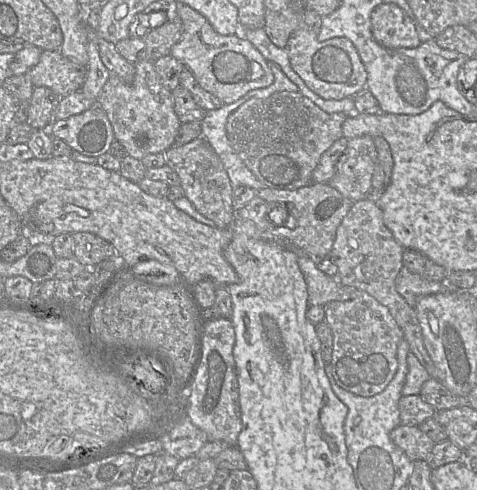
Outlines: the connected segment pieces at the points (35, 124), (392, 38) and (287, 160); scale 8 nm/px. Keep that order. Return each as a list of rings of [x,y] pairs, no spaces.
[[[43,86],[34,87],[26,123],[34,130],[47,129],[62,97]]]
[[[394,3],[377,5],[371,13],[372,35],[389,49],[415,48],[421,44],[416,24]]]
[[[280,91],[265,99],[251,98],[232,112],[227,119],[228,139],[246,167],[265,187],[294,190],[312,183],[312,173],[321,156],[341,137],[345,113],[327,113],[299,92]]]

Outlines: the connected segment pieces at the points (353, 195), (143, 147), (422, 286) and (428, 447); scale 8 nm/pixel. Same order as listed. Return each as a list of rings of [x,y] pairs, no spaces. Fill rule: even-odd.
[[[371,135],[350,138],[328,184],[356,202],[373,197],[372,177],[378,153]]]
[[[149,60],[135,63],[135,78],[131,84],[110,74],[96,99],[110,121],[115,139],[122,144],[129,156],[138,160],[147,155],[165,153],[174,145],[181,126],[174,110],[172,91],[160,82],[154,63]]]
[[[402,267],[396,278],[396,289],[406,302],[415,308],[422,296],[442,293],[450,290],[447,283],[426,280]]]
[[[399,425],[392,430],[390,438],[413,462],[426,461],[435,446],[435,443],[418,426]]]

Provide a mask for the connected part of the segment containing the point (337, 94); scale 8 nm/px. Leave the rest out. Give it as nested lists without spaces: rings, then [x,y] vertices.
[[[301,26],[292,33],[286,48],[293,70],[306,86],[321,98],[341,100],[366,88],[366,69],[357,49],[348,38],[334,37],[321,42],[315,32]]]

